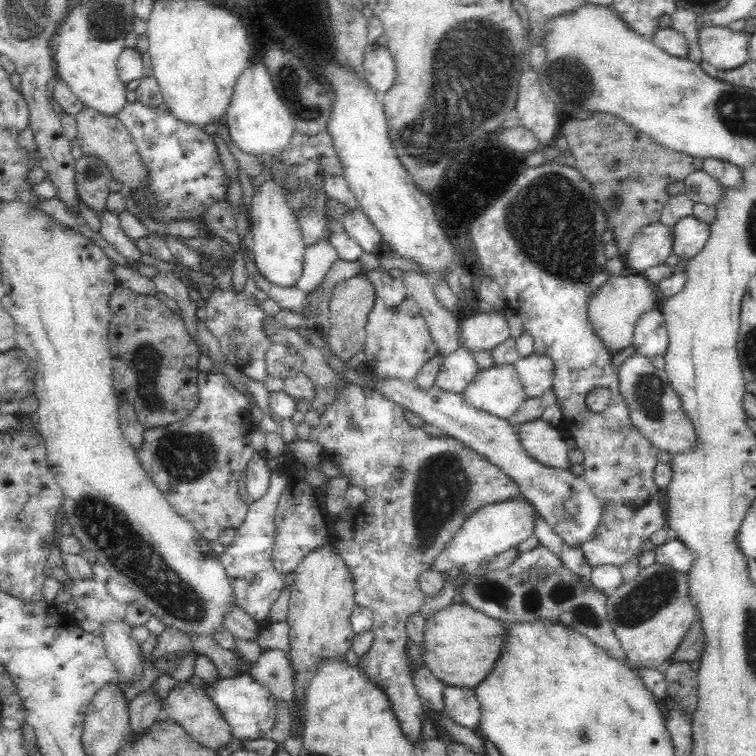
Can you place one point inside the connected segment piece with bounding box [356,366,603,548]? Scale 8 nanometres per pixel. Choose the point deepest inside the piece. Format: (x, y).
(564, 500)

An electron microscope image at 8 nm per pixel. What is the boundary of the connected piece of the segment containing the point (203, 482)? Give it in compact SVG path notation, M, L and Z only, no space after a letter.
M199 371L197 387L199 402L196 408L182 420L164 426L145 428L143 443L136 453L142 469L166 497L174 512L192 524L200 536L211 541L218 539L222 530L226 528L237 529L247 515L249 502L240 497L238 488L240 472L245 470L255 451L250 446L253 427L249 422L250 402L247 396L241 394L240 388L232 385L224 373L211 374L210 371Z

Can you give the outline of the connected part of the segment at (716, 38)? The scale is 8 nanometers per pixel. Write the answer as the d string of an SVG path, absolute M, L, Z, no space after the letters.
M727 27L698 28L698 44L705 63L719 70L733 70L749 61L749 35Z

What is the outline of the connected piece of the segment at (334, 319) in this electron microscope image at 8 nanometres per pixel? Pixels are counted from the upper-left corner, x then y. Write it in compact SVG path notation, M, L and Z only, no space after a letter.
M357 275L335 285L331 302L330 332L328 337L329 348L334 355L342 358L342 361L352 360L366 343L366 330L368 315L372 311L376 301L376 290L366 276Z

